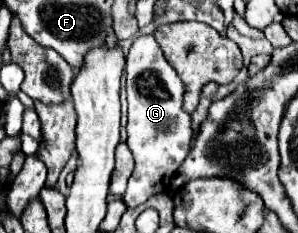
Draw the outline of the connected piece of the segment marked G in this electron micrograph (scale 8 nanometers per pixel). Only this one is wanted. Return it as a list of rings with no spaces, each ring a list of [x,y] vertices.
[[[154,36],[134,40],[126,58],[126,90],[128,90],[128,148],[134,154],[136,168],[128,180],[124,202],[128,208],[144,204],[150,196],[164,192],[170,178],[184,162],[192,142],[192,118],[182,110],[184,84],[166,62]]]

